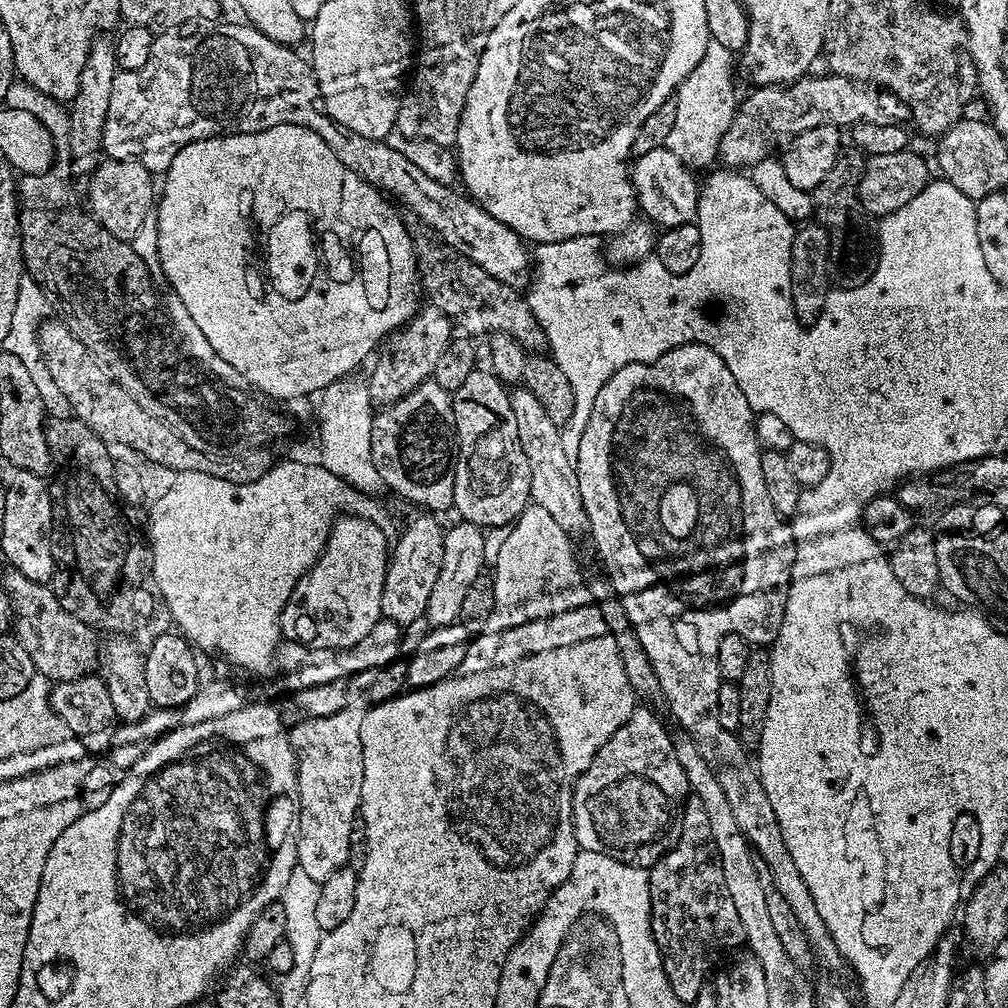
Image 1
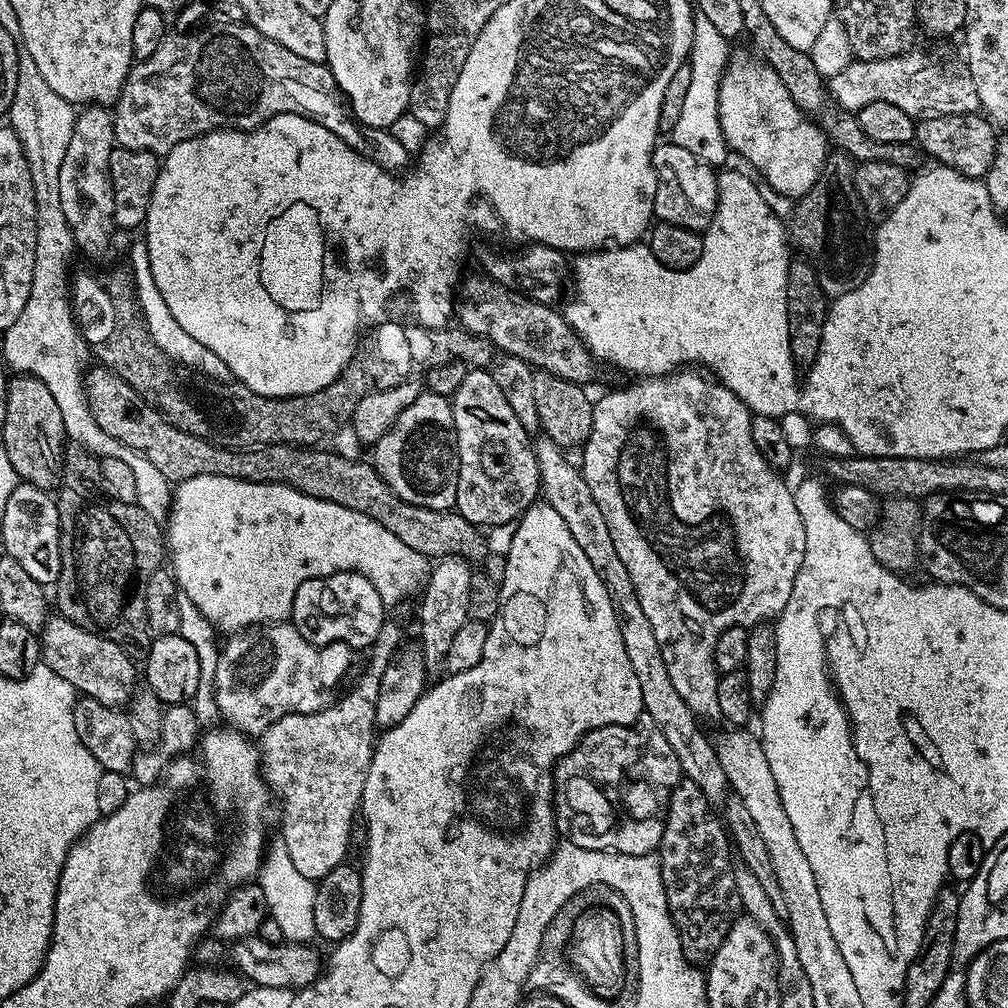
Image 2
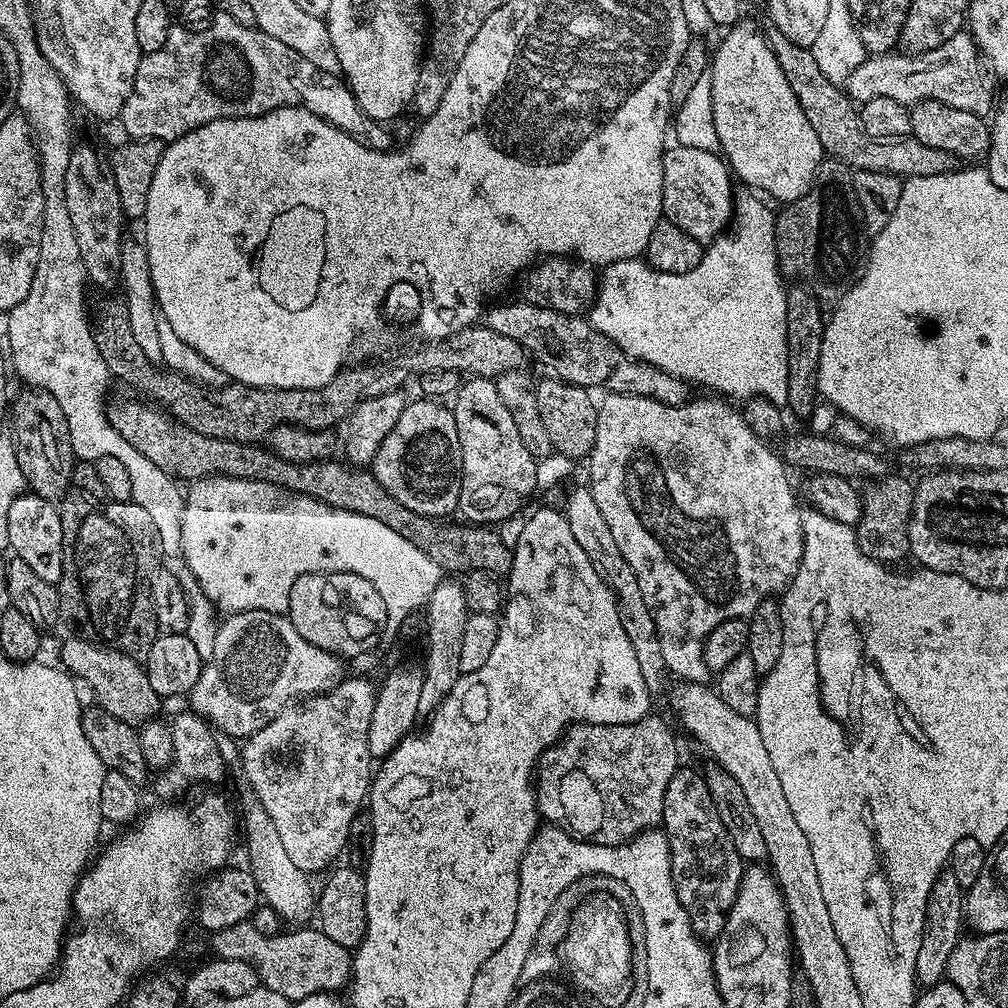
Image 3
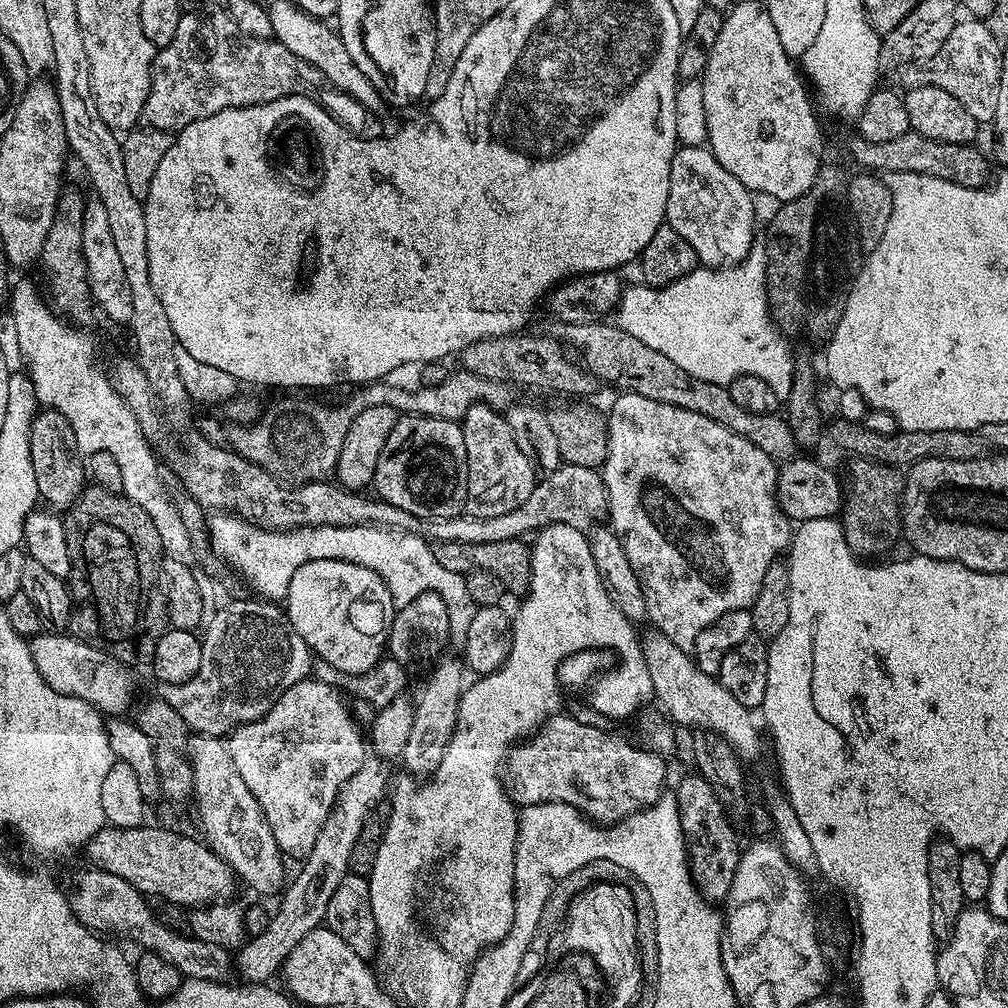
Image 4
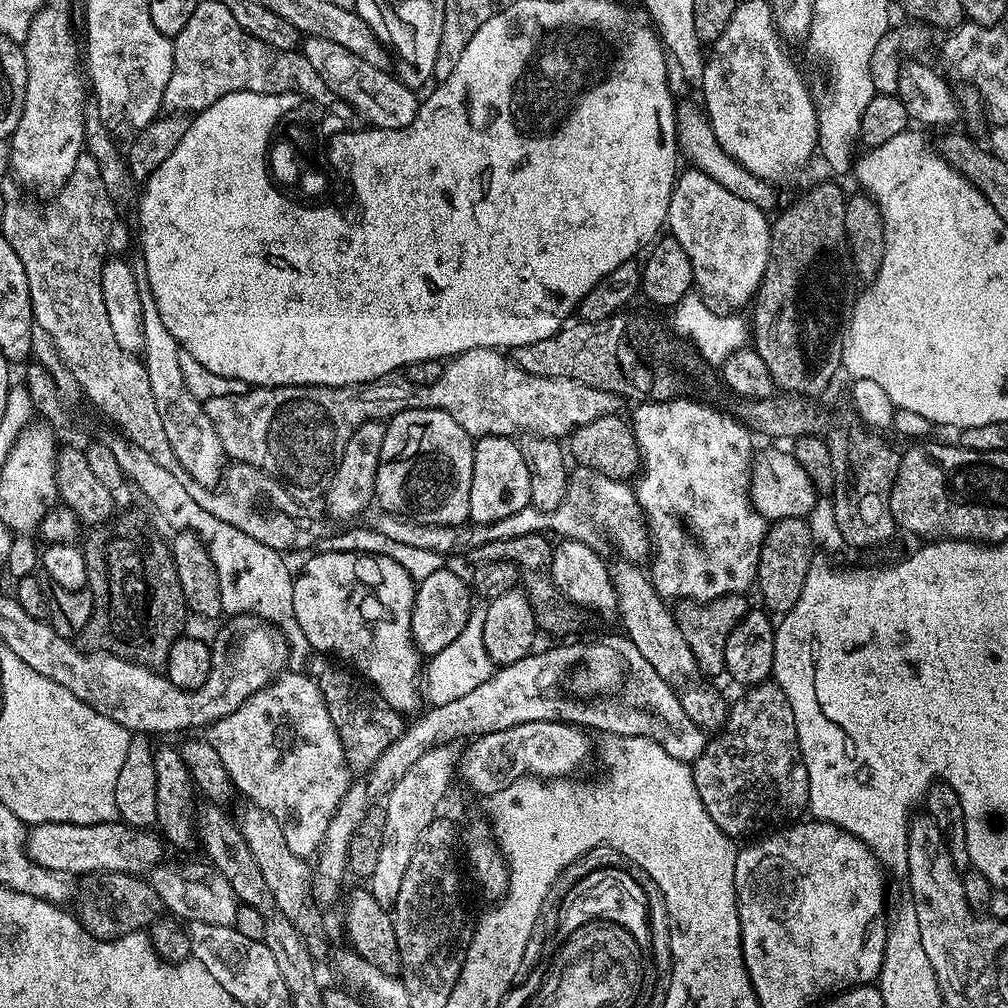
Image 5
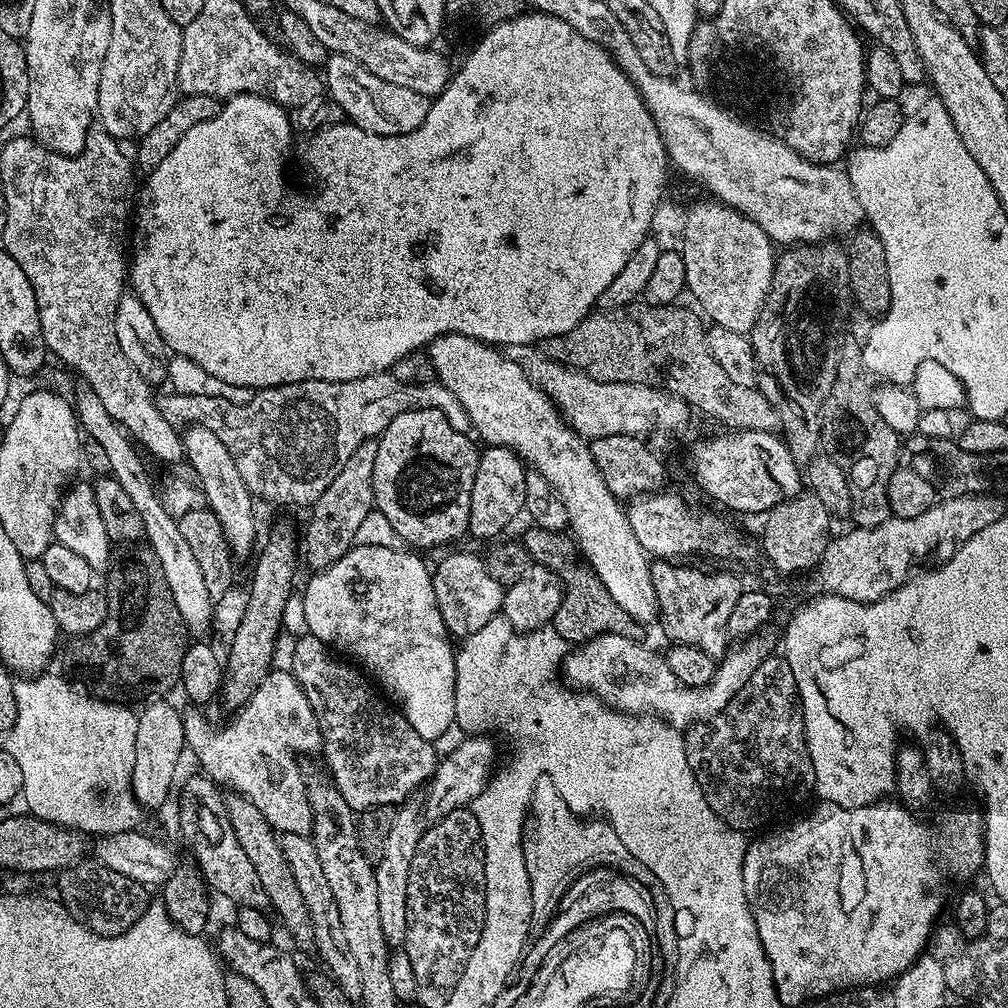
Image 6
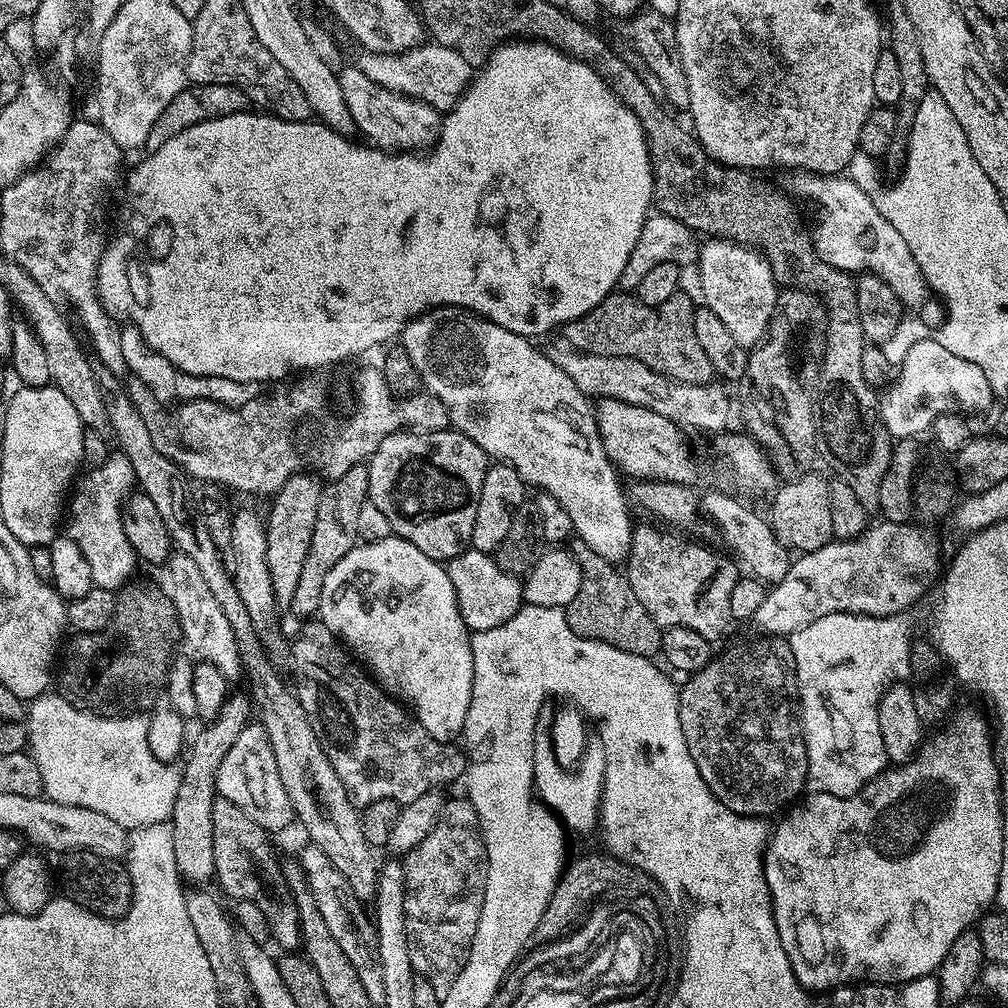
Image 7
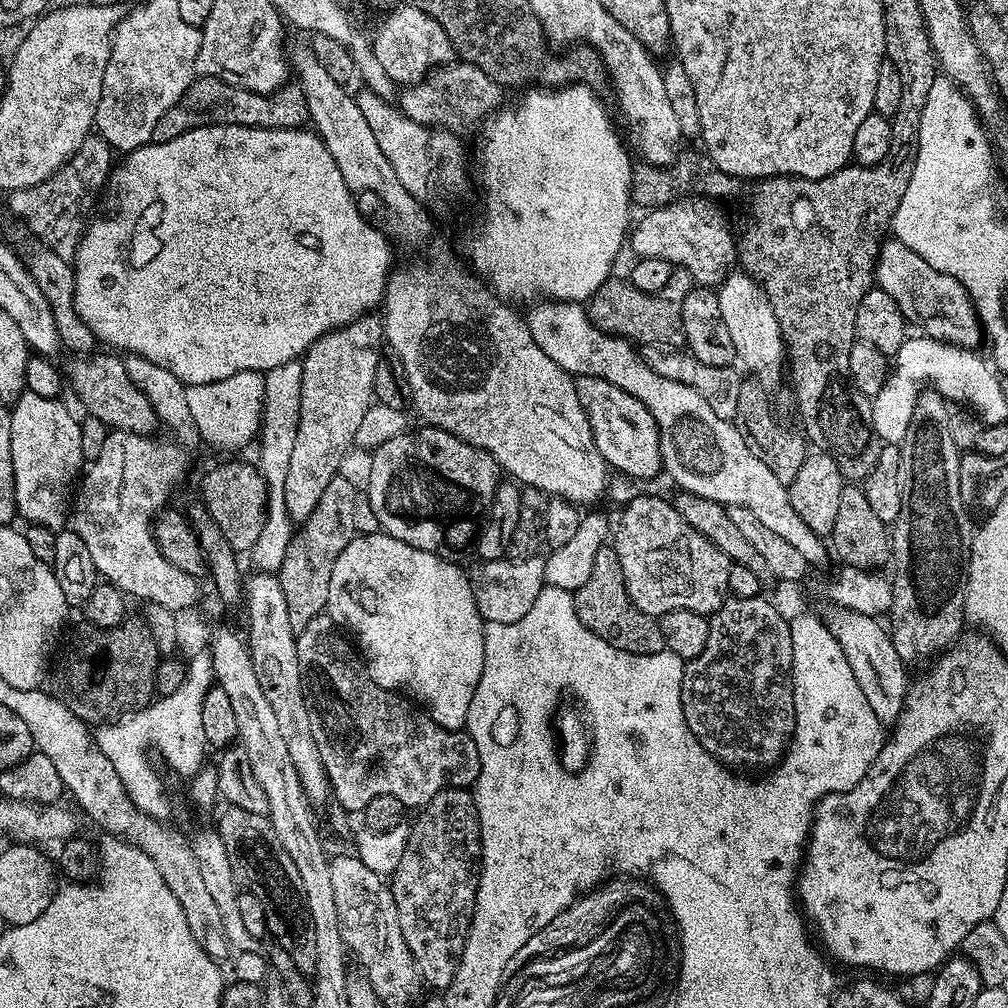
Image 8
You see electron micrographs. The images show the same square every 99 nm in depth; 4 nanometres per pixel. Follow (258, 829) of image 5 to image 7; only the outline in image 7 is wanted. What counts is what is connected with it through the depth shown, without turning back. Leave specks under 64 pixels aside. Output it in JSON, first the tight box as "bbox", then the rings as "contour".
{"bbox":[298,843,382,1001],"contour":[[[305,843],[305,848],[298,855],[298,863],[304,877],[308,880],[308,888],[312,891],[314,902],[318,906],[318,914],[326,921],[326,926],[330,926],[330,934],[334,934],[334,942],[342,946],[344,953],[350,958],[350,962],[358,970],[358,978],[362,978],[362,986],[366,986],[366,994],[370,999],[379,1001],[382,996],[382,974],[378,957],[374,951],[373,941],[364,933],[364,924],[355,916],[357,898],[349,888],[346,878],[338,874],[334,862],[322,854],[322,850],[317,844]]]}

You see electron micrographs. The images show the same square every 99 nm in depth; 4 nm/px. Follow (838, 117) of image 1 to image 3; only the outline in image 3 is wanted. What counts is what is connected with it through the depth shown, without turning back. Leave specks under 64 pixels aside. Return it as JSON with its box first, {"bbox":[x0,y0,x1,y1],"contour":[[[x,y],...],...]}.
{"bbox":[846,30,993,118],"contour":[[[967,30],[954,34],[942,46],[924,52],[920,56],[907,54],[872,54],[854,70],[848,79],[846,91],[853,101],[870,98],[894,98],[909,106],[921,100],[937,100],[946,106],[954,106],[963,112],[984,118],[993,111],[992,80],[988,77],[985,57],[976,44],[975,37]]]}

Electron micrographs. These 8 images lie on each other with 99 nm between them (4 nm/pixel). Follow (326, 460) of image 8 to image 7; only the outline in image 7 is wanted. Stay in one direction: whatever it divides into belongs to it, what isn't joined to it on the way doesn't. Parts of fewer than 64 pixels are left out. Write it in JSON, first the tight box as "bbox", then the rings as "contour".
{"bbox":[264,474,321,609],"contour":[[[301,474],[291,476],[286,486],[279,488],[271,497],[272,505],[268,508],[264,533],[266,534],[266,566],[270,566],[277,609],[287,609],[294,598],[294,589],[298,587],[302,565],[305,564],[306,554],[310,550],[310,537],[314,535],[314,521],[318,518],[321,491],[321,481],[315,475]]]}

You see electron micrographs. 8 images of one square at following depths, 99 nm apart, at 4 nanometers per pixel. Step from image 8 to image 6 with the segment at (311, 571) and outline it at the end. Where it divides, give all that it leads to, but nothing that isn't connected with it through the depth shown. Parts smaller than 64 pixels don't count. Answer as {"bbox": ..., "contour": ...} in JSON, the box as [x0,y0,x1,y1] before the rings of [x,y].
{"bbox":[302,440,378,573],"contour":[[[367,440],[350,454],[350,459],[342,470],[326,486],[326,490],[311,505],[312,517],[308,520],[308,529],[302,532],[302,560],[312,567],[313,573],[326,570],[338,562],[356,544],[358,526],[366,514],[374,510],[374,461],[378,459],[378,446],[376,440]]]}

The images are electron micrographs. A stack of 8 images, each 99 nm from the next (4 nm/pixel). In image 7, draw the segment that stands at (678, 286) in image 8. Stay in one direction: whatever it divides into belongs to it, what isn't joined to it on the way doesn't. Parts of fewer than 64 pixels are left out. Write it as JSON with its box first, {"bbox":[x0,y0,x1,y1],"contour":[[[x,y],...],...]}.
{"bbox":[562,291,714,384],"contour":[[[613,291],[611,296],[598,302],[594,310],[563,325],[562,333],[568,339],[567,347],[599,356],[634,358],[677,384],[711,384],[714,373],[710,358],[706,358],[694,331],[697,305],[692,304],[686,292],[677,292],[662,302],[662,306],[655,308],[646,306],[627,291]]]}

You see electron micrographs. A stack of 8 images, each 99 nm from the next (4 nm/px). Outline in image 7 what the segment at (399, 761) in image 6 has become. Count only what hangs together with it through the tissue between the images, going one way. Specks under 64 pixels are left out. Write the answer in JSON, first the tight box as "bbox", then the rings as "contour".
{"bbox":[292,618,466,810],"contour":[[[319,618],[301,624],[304,625],[292,644],[292,672],[296,675],[294,691],[302,710],[306,710],[310,726],[314,726],[318,742],[322,742],[322,750],[326,750],[326,758],[330,758],[330,766],[334,766],[338,778],[342,778],[342,786],[346,786],[346,794],[357,809],[362,810],[370,802],[379,800],[395,800],[403,806],[428,792],[443,789],[443,784],[452,784],[465,775],[466,756],[459,747],[455,748],[455,743],[430,738],[415,715],[376,683]]]}

